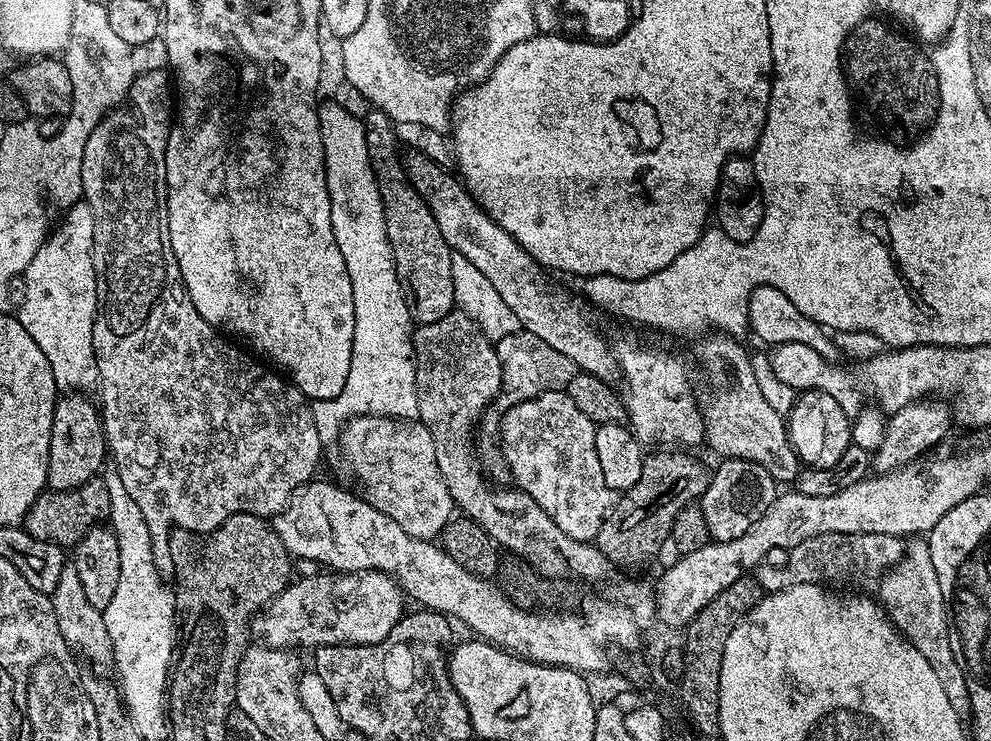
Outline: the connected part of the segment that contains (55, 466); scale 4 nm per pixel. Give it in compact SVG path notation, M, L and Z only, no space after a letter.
M64 394L56 401L54 426L50 428L50 458L48 459L47 487L54 492L74 490L86 482L97 479L106 464L106 445L104 442L104 422L102 413L95 403L88 401L84 394Z

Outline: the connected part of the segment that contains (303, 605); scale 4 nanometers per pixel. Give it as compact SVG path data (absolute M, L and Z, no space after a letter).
M337 572L314 578L300 576L269 602L268 607L253 619L250 628L253 633L264 632L263 643L269 648L296 650L301 644L304 648L315 650L327 644L373 644L382 642L382 638L386 638L386 634L398 626L398 622L406 615L404 604L404 591L393 577L384 572Z

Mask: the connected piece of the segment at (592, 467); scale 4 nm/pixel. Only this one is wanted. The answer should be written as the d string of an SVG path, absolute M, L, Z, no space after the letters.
M567 391L544 392L530 398L510 409L500 423L500 450L510 466L512 484L534 498L534 502L554 518L554 526L558 526L562 534L585 542L595 541L614 503L612 488L606 486L606 478L602 478L598 450L594 450L597 427L590 418L586 418L586 414L582 414L582 410L578 410L578 406L574 406L574 398L570 398Z

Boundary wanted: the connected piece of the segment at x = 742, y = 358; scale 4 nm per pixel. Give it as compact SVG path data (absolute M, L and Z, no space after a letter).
M716 334L712 338L712 361L708 364L712 393L702 404L707 447L712 447L720 458L749 460L758 462L758 466L766 466L777 482L795 481L802 465L788 437L785 417L774 410L762 395L755 378L753 357L748 357L739 339L727 334Z

